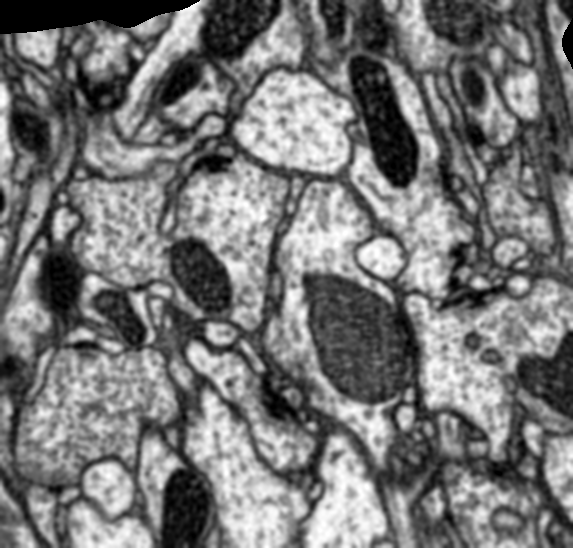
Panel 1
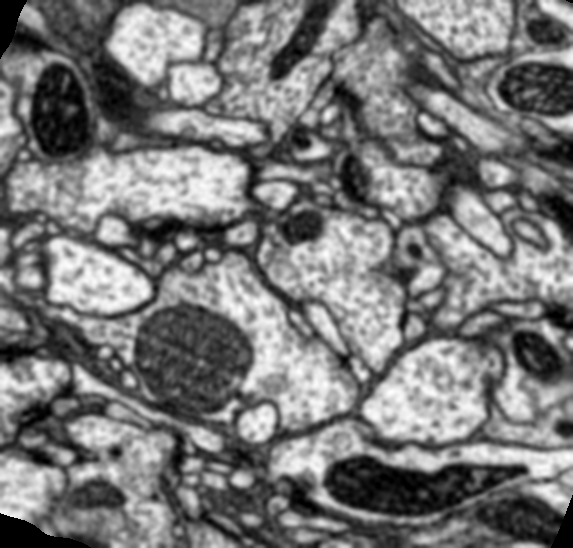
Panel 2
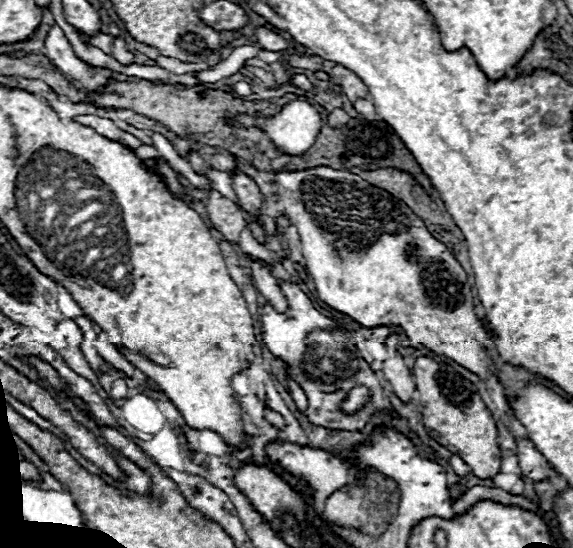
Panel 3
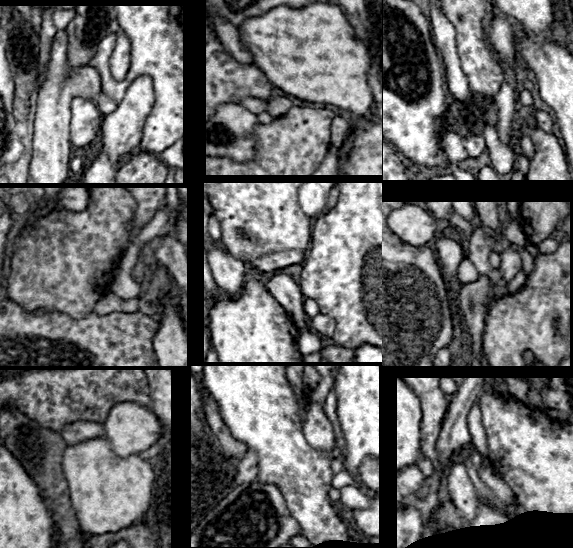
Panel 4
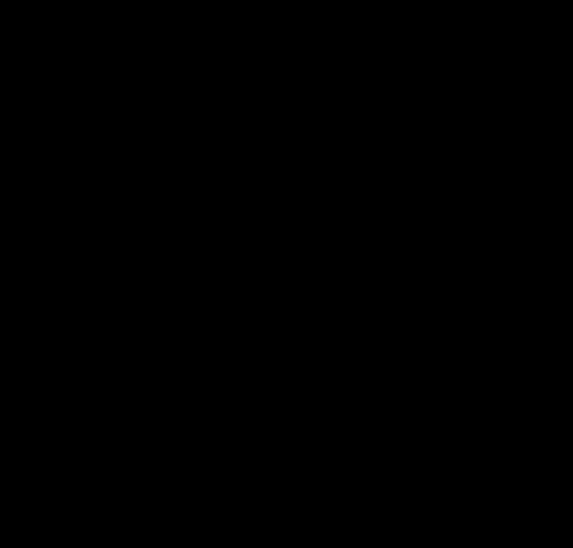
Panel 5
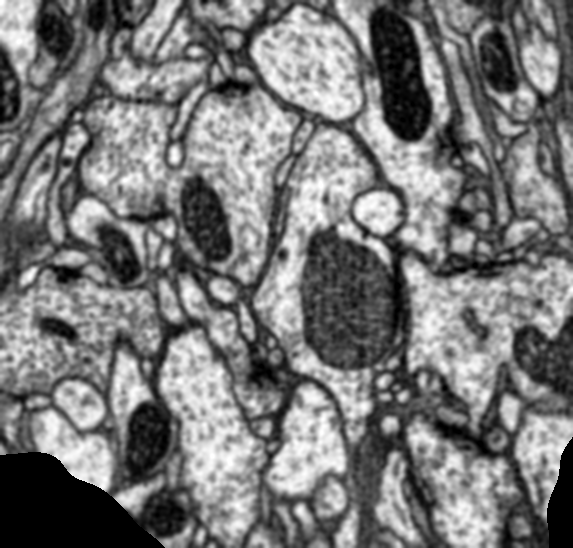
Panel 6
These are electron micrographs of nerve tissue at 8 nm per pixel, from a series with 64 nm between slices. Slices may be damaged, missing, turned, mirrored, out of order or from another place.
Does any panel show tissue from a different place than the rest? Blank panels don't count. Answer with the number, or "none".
3

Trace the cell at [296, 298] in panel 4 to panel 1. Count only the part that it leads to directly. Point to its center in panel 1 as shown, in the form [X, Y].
[222, 335]

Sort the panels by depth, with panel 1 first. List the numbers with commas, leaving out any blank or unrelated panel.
1, 6, 2, 4

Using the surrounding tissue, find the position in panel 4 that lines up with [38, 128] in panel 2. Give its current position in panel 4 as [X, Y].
[266, 542]

